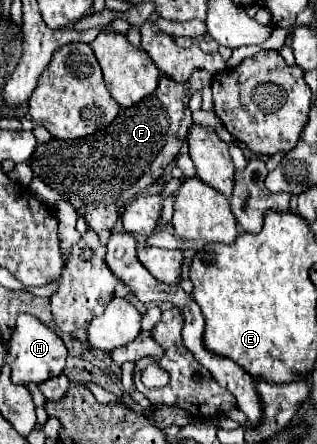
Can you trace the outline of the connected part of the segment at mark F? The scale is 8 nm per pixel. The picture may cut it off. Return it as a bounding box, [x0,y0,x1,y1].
[30,68,212,230]

